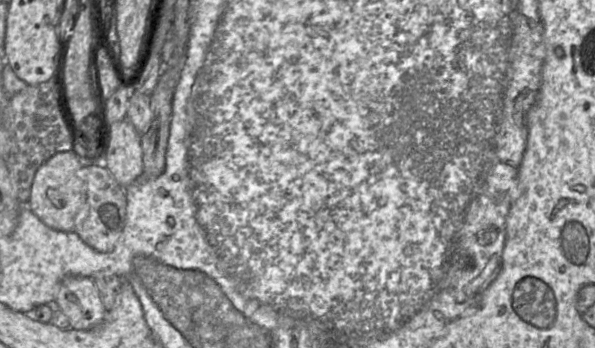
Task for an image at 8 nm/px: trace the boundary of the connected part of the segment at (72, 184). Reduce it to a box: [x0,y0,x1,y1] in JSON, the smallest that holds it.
[27,151,86,232]

